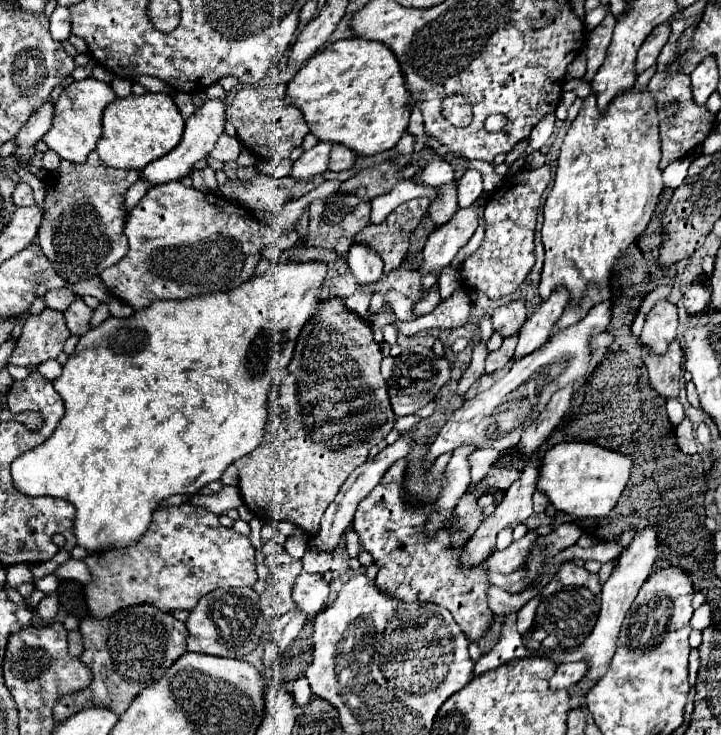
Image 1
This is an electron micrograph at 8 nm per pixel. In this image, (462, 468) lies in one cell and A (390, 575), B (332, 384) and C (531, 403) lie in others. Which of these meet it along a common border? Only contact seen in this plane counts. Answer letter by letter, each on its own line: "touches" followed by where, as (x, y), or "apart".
A: touches (429, 519)
B: apart
C: touches (463, 445)

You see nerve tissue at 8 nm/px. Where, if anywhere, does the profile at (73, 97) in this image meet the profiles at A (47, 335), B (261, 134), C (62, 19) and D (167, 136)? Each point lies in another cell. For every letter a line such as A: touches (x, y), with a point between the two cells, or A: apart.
A: apart
B: apart
C: apart
D: touches (102, 122)

